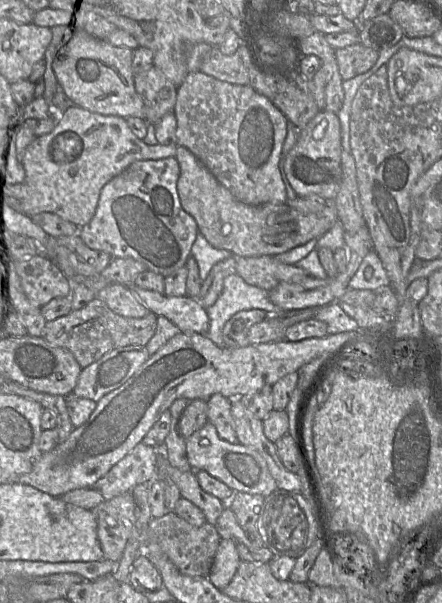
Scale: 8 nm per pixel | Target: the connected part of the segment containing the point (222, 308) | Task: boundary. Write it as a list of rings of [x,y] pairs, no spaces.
[[[237,273],[227,276],[218,299],[206,309],[209,317],[207,337],[218,347],[225,347],[225,323],[237,312],[251,309],[260,309],[268,314],[282,311],[270,301],[268,291],[248,284]]]

